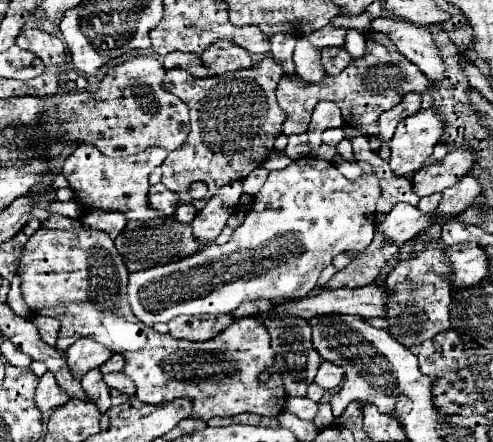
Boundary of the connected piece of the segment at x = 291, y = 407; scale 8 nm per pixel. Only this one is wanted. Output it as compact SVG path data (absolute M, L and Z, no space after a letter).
M306 396L304 398L286 398L284 410L298 416L300 420L314 420L314 416L318 412L318 404Z

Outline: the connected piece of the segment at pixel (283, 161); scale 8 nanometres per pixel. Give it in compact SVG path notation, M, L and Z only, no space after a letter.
M272 150L270 156L262 162L262 166L264 166L266 170L280 170L280 168L286 168L290 162L292 162L290 156L286 156L284 152L276 152L276 150Z

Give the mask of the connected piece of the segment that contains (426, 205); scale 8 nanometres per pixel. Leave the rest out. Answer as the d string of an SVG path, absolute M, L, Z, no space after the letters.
M430 194L430 196L420 198L418 208L420 208L420 212L422 212L422 214L428 214L428 212L432 212L432 210L436 208L436 204L438 204L438 202L440 202L440 194Z

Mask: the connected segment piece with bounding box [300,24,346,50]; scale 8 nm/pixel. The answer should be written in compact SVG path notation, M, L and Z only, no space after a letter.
M324 26L320 30L314 30L314 32L308 32L308 34L302 34L300 38L306 38L310 44L314 44L316 48L326 48L326 46L342 46L344 44L344 36L346 36L346 30L344 28L334 28L334 26Z

